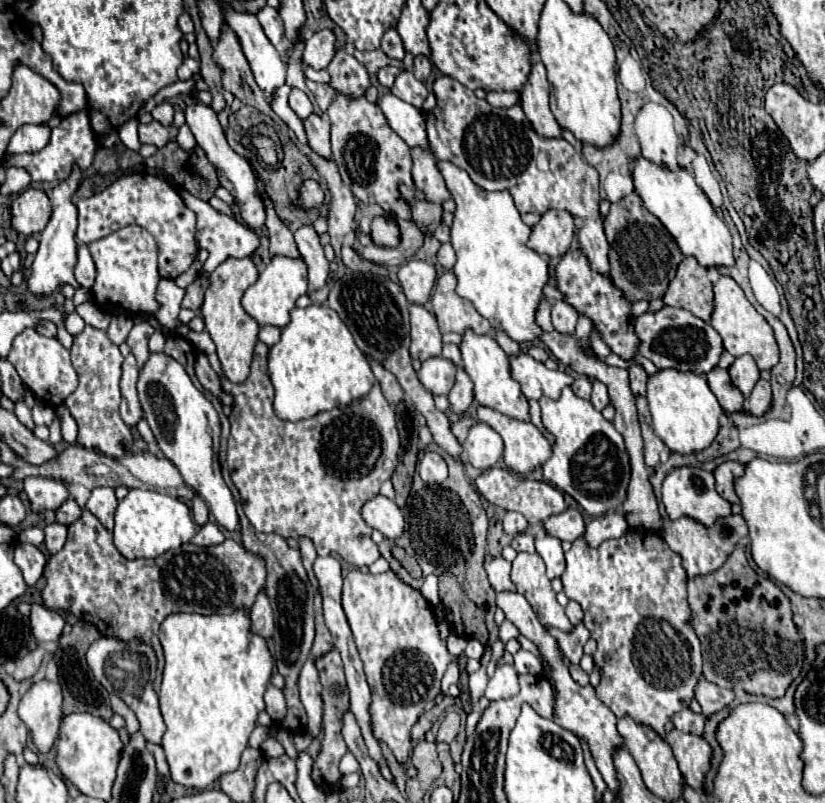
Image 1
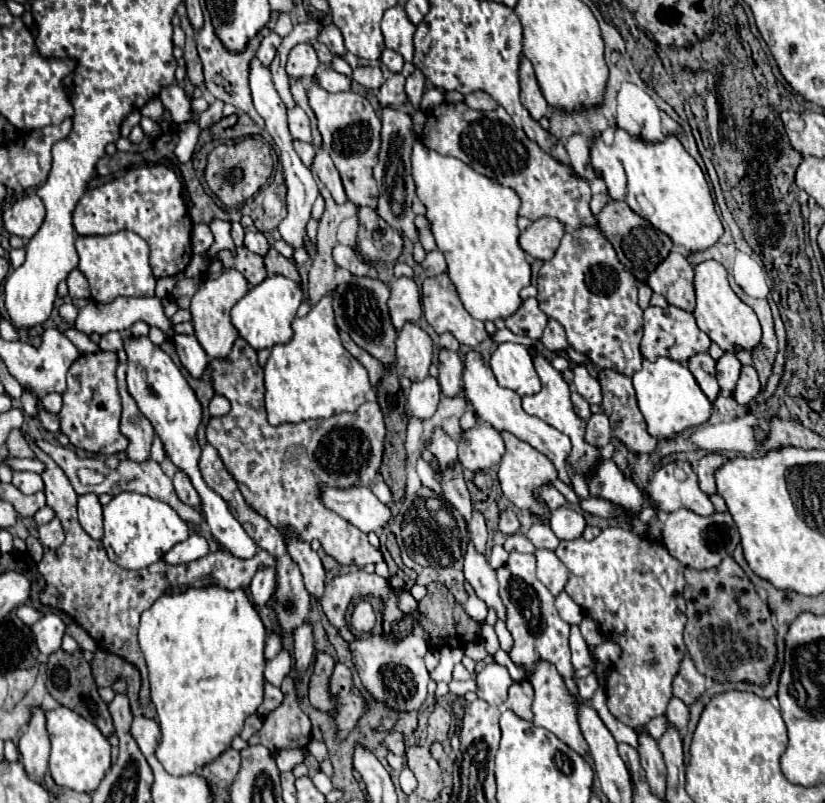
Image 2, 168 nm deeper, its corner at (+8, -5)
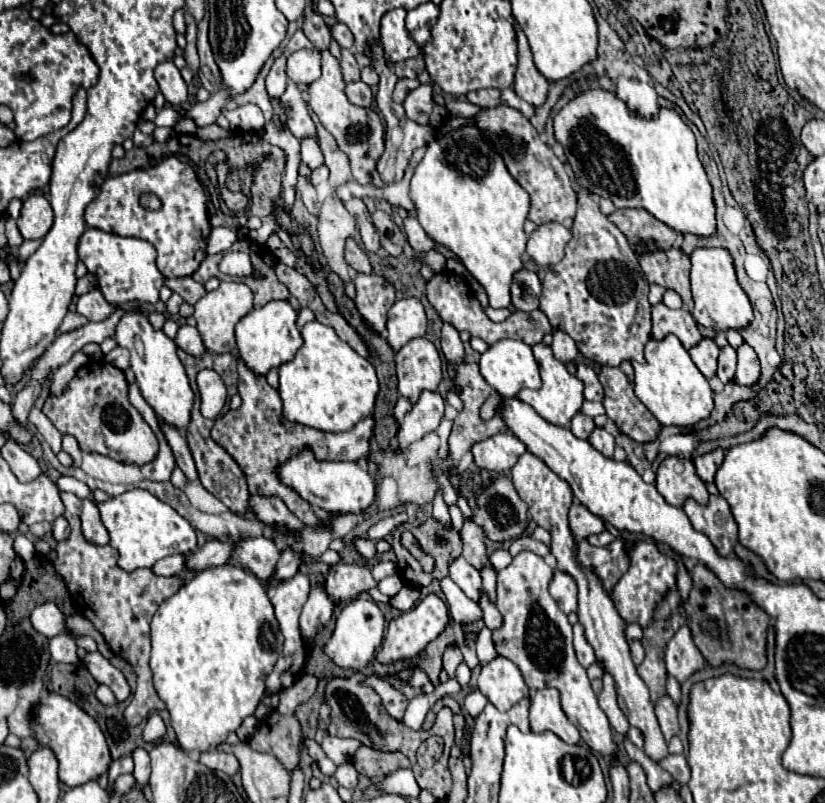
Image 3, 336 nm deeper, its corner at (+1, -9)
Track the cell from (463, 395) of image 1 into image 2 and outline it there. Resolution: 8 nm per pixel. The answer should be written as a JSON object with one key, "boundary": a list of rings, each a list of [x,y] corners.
{"boundary":[[[439,350],[439,386],[445,396],[457,396],[463,392],[463,360],[453,350]]]}

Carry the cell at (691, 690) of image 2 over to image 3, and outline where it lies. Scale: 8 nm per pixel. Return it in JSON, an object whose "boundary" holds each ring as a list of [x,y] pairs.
{"boundary":[[[682,626],[666,646],[666,670],[680,684],[706,666],[704,656],[694,646],[688,626]]]}

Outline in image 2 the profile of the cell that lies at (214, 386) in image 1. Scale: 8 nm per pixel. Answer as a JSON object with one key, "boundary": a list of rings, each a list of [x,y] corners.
{"boundary":[[[175,334],[173,342],[175,342],[175,350],[179,354],[181,364],[189,370],[189,374],[193,378],[199,378],[203,374],[205,366],[209,364],[209,356],[205,354],[205,350],[197,342],[197,338],[187,336],[187,334]]]}

